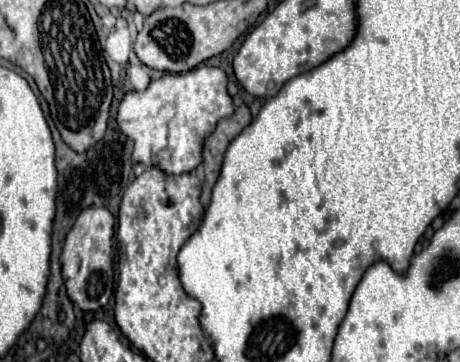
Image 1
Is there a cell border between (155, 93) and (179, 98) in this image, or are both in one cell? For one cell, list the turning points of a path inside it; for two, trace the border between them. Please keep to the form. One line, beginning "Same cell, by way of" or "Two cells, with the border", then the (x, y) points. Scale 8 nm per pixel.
Same cell, by way of (177, 89)

